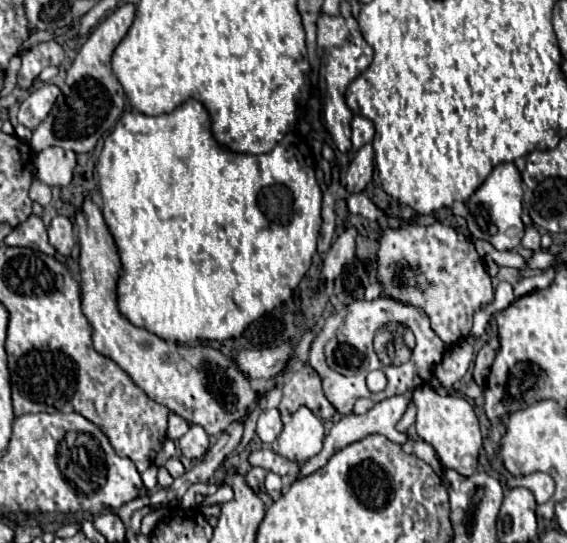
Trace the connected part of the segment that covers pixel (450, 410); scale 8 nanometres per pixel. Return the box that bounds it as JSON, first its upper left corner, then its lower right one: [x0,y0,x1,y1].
[413,385,481,477]

